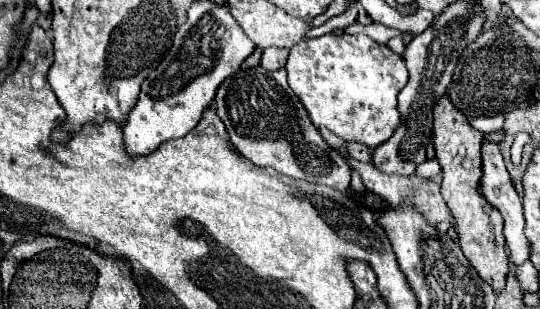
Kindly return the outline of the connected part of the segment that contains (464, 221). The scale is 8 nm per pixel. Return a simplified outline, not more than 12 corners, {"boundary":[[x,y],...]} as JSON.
{"boundary":[[445,93],[433,109],[441,193],[465,257],[501,293],[503,217],[479,195],[485,135]]}

